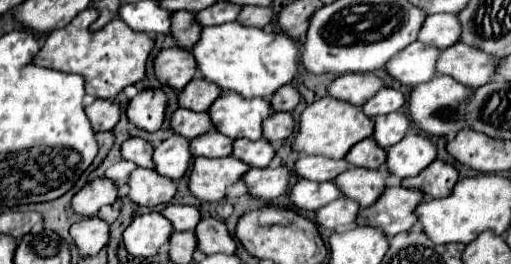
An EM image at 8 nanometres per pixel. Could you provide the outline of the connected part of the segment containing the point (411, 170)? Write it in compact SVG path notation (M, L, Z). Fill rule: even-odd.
M407 133L397 145L387 151L387 167L399 179L413 177L437 157L433 141L419 133Z

